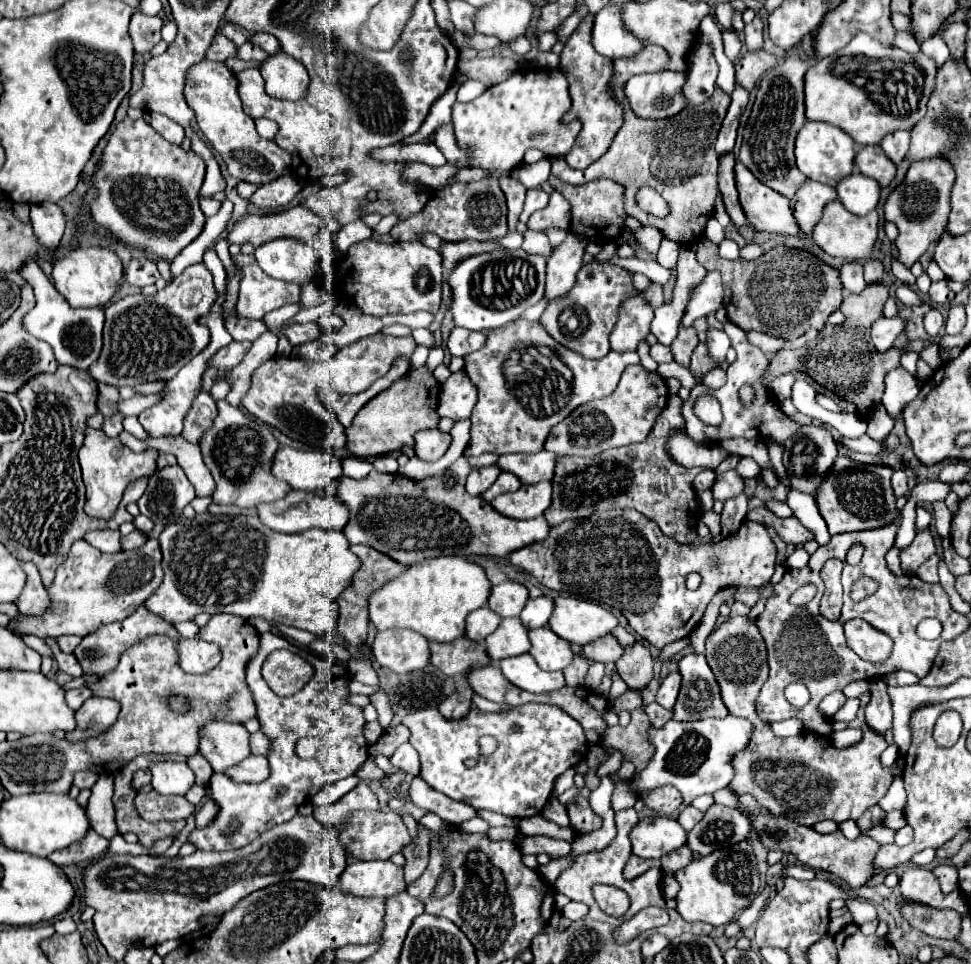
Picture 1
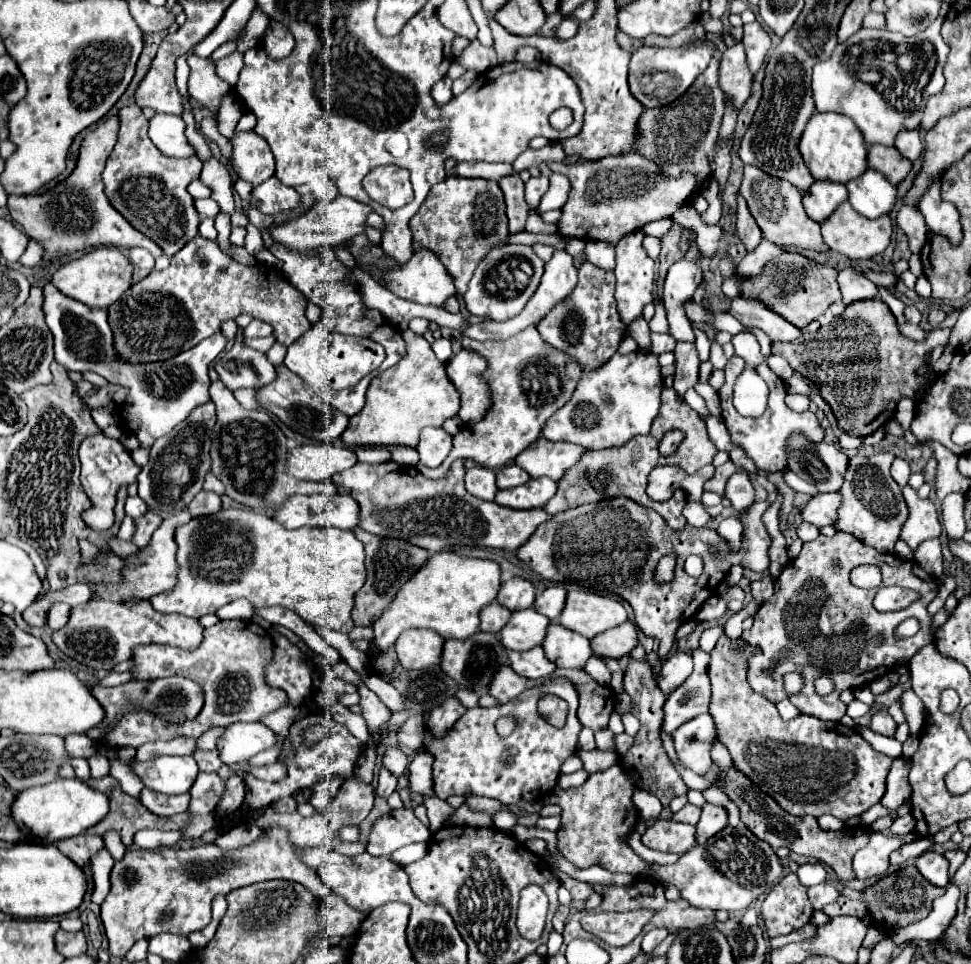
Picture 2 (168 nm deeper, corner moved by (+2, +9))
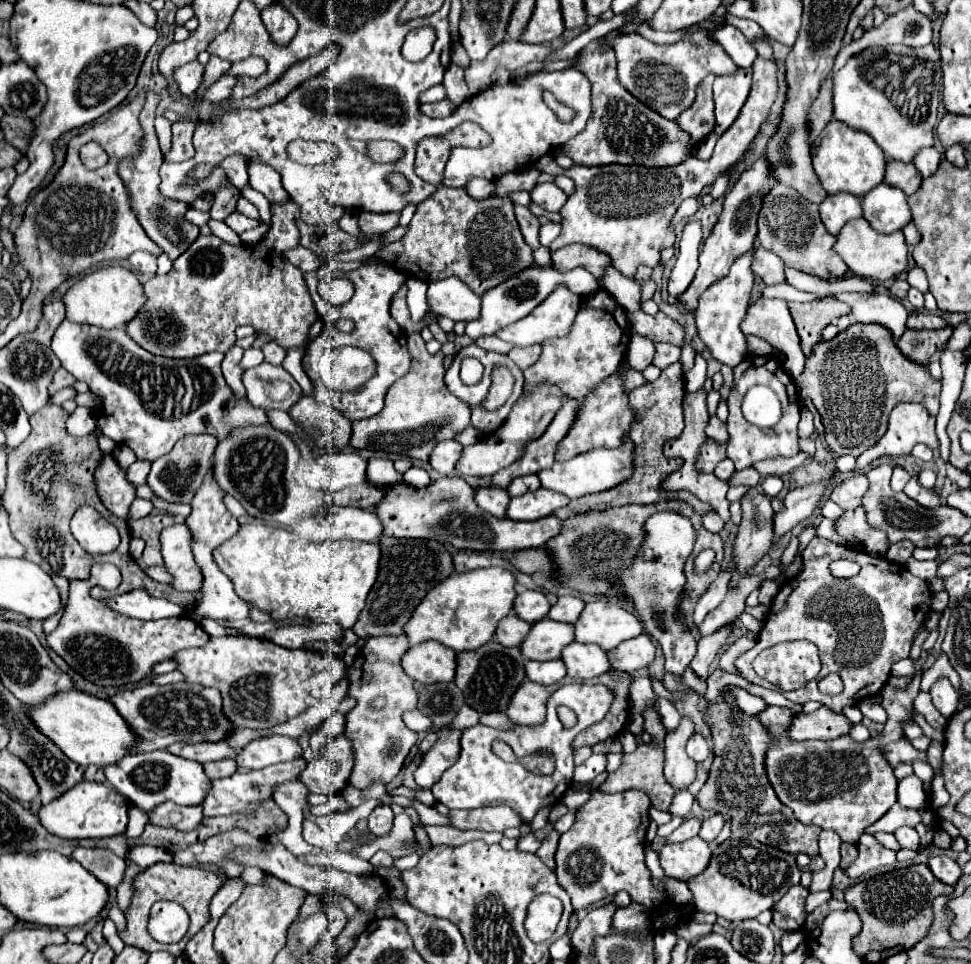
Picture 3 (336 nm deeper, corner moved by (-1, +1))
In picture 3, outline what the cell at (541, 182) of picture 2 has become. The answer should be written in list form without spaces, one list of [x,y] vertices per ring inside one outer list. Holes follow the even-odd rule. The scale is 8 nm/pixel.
[[[539,183],[531,191],[531,201],[545,211],[559,211],[565,205],[567,195],[561,193],[555,183]]]

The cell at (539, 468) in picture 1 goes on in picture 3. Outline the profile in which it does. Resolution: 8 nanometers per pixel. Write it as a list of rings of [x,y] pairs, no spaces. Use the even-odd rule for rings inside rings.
[[[627,437],[625,443],[617,449],[593,449],[587,453],[581,453],[569,461],[555,461],[555,465],[551,469],[543,469],[539,475],[541,479],[541,487],[551,489],[551,491],[559,491],[563,495],[567,495],[569,499],[577,499],[583,497],[587,493],[599,493],[605,489],[611,489],[615,485],[619,485],[621,481],[625,481],[631,475],[633,469],[633,443]]]

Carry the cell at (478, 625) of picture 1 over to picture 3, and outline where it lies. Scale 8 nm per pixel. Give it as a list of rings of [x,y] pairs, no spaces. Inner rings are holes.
[[[509,613],[509,617],[501,619],[501,625],[497,625],[497,633],[495,633],[495,641],[499,641],[505,647],[513,647],[519,645],[525,635],[529,633],[531,625],[527,621],[521,621],[517,615]]]

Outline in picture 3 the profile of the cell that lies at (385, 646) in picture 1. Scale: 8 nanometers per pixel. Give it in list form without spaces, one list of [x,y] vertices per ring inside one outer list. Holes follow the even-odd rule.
[[[425,641],[407,649],[401,657],[401,667],[405,667],[405,673],[419,683],[453,681],[455,657],[457,653],[453,649],[437,641]]]

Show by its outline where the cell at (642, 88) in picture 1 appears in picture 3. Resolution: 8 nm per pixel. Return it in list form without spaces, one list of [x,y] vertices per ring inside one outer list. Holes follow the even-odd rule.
[[[705,33],[689,35],[675,45],[657,45],[639,35],[621,35],[615,41],[619,81],[635,95],[641,103],[649,105],[665,119],[677,119],[695,99],[697,85],[709,75],[729,75],[737,69],[731,57],[719,43],[709,41]],[[673,61],[673,69],[669,67]]]

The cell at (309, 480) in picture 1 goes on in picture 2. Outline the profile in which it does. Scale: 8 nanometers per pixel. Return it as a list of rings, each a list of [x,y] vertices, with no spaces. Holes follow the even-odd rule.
[[[334,443],[298,445],[288,453],[290,475],[302,481],[330,481],[334,473],[350,469],[356,461],[354,449]]]

